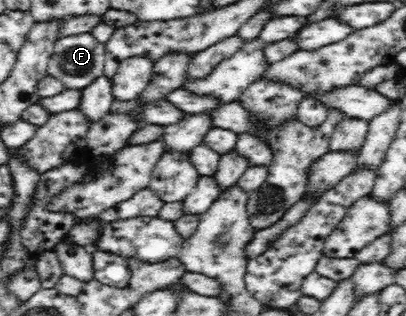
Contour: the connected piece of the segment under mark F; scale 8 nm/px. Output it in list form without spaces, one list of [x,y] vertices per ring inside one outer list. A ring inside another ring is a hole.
[[[90,32],[57,39],[48,60],[47,74],[62,82],[65,88],[81,91],[104,74],[105,51],[104,43],[97,41]]]

